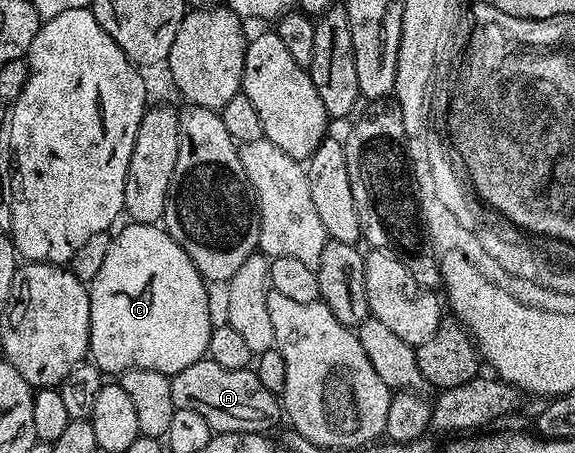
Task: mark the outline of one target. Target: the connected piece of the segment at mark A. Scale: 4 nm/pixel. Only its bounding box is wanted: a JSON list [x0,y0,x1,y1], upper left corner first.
[171,357,281,433]

